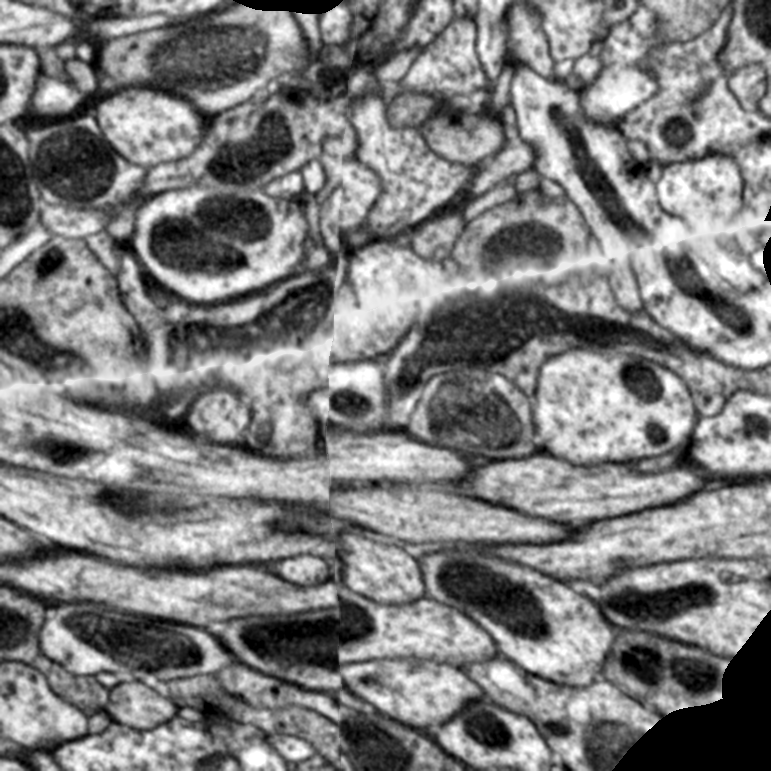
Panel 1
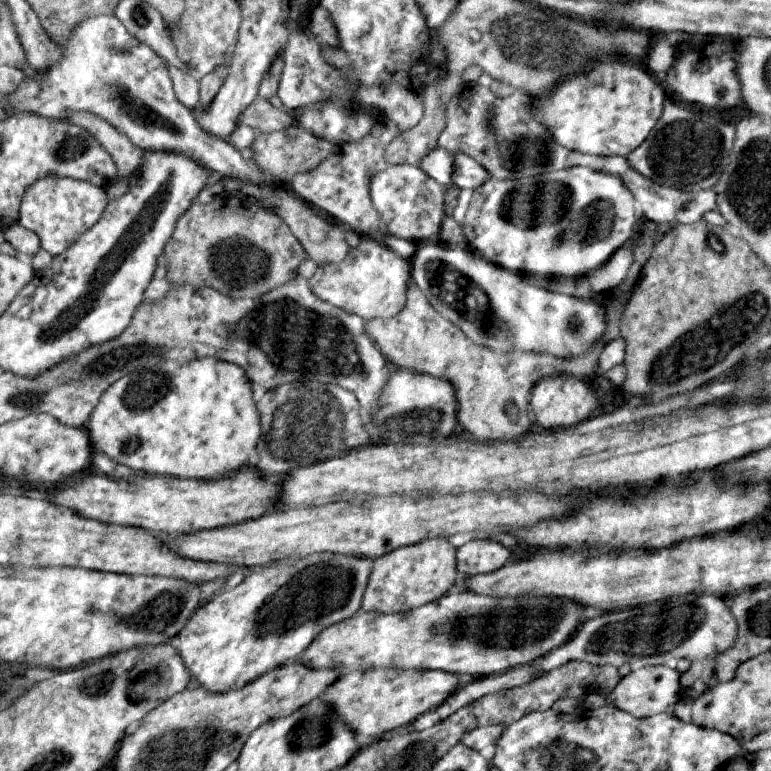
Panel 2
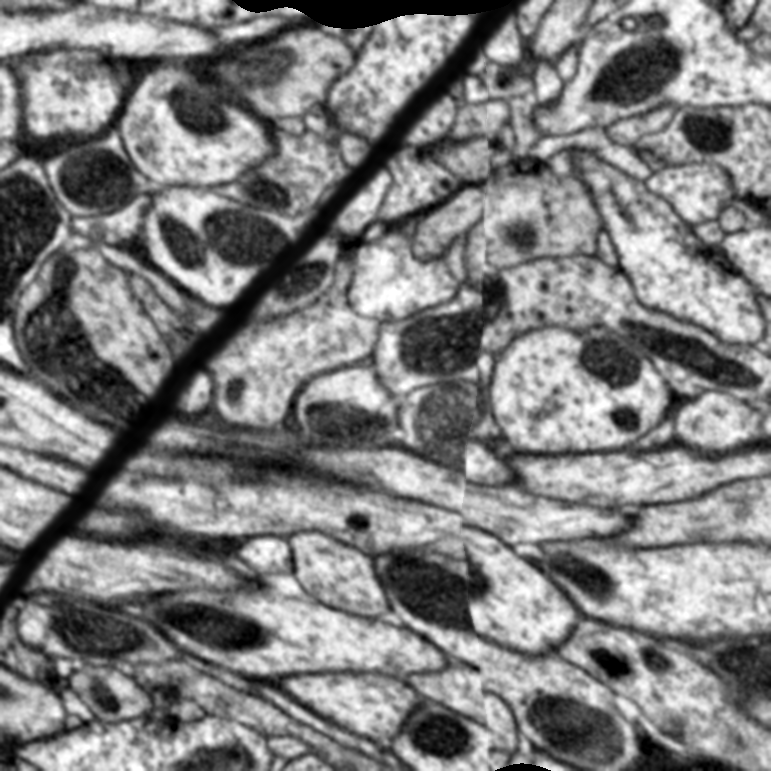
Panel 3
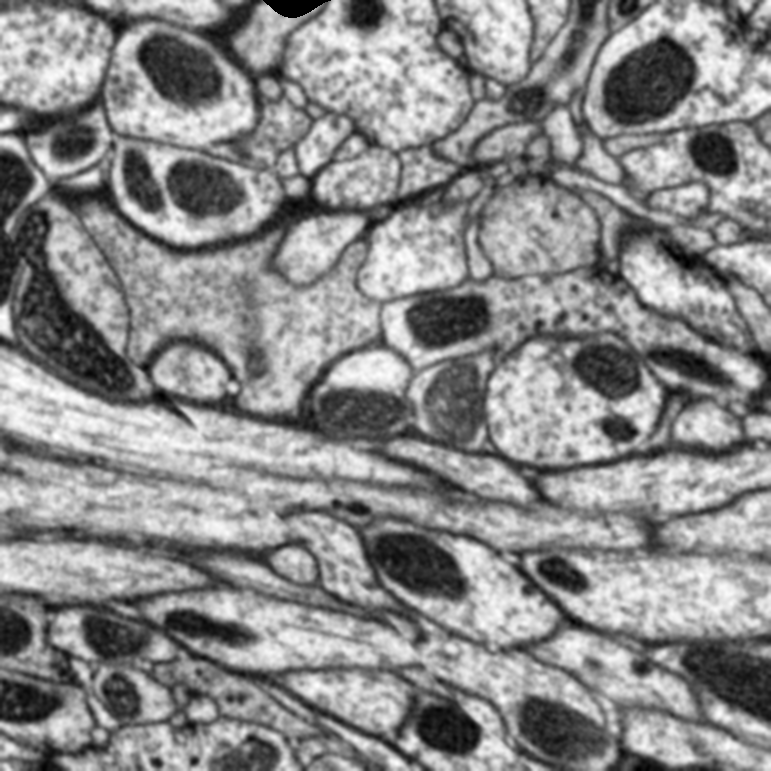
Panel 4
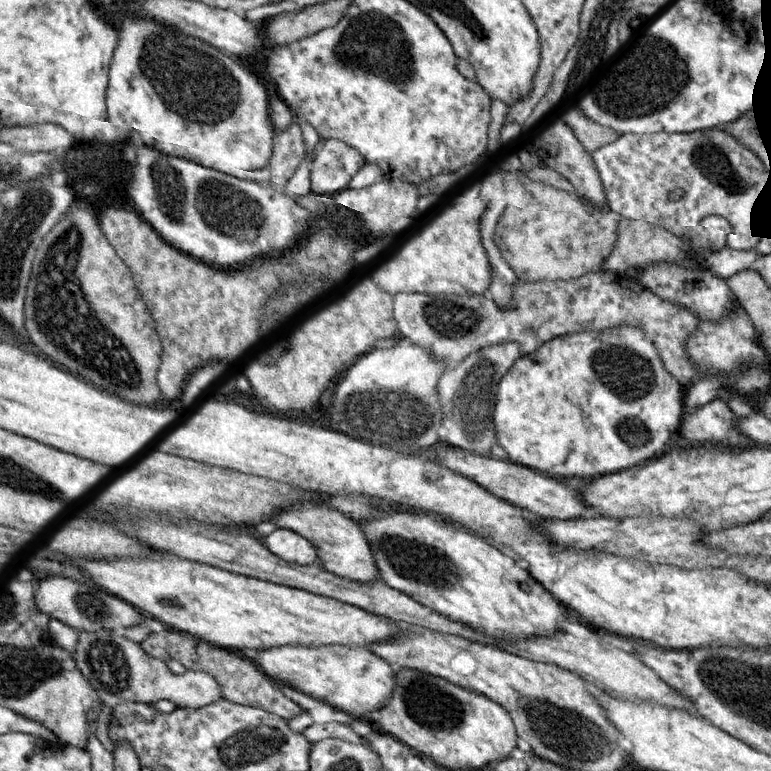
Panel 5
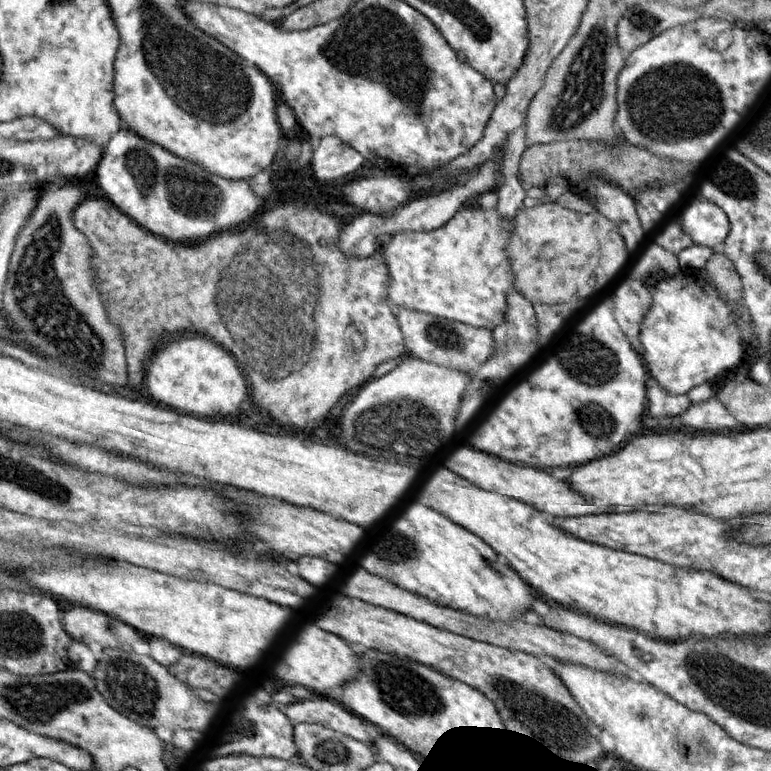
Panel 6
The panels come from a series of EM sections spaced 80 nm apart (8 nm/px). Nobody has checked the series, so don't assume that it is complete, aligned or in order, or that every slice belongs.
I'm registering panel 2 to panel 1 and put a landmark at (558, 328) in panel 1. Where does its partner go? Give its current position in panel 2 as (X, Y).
(222, 342)

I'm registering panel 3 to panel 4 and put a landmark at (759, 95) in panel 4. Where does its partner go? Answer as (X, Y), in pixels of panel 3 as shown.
(762, 84)

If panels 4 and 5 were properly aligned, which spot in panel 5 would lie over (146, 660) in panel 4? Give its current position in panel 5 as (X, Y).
(137, 637)

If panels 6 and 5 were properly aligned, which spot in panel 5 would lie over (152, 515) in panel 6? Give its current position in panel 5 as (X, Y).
(129, 490)

